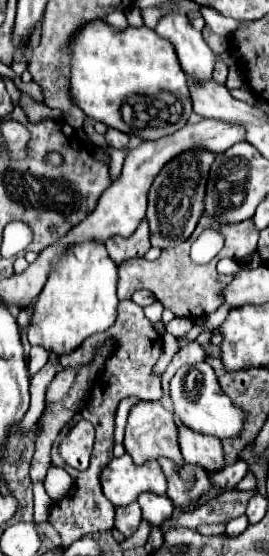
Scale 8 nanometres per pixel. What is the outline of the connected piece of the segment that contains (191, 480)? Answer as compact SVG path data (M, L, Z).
M157 460L167 476L167 496L173 500L175 506L183 506L183 510L189 510L187 504L197 500L201 494L205 494L211 486L209 472L201 470L199 464L185 462L181 468L173 464L171 460Z

